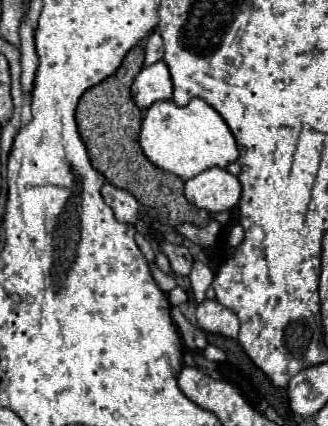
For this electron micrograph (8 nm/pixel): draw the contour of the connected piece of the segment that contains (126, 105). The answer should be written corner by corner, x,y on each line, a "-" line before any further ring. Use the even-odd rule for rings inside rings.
135,46
119,66
119,70
103,80
101,84
89,88
77,106
77,126
79,134
87,146
91,164
95,170
99,170
107,182
113,186
131,192
139,204
145,206
147,214
161,224
177,226
183,222
195,224
195,226
207,226
209,224
209,212
199,210
191,206
183,194
183,180
175,174
169,174
155,164
147,160
139,146
139,128
141,128
141,108
131,98
131,84
135,76
141,72
145,60
143,48

